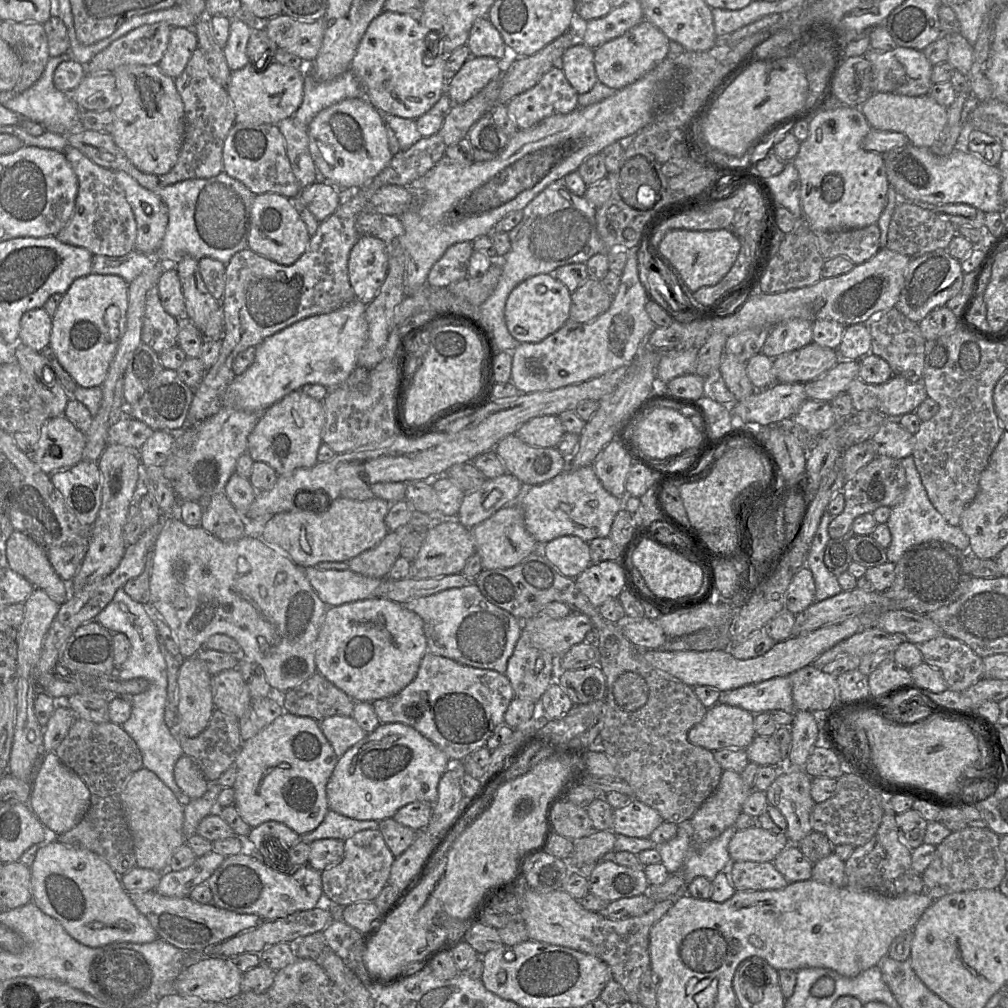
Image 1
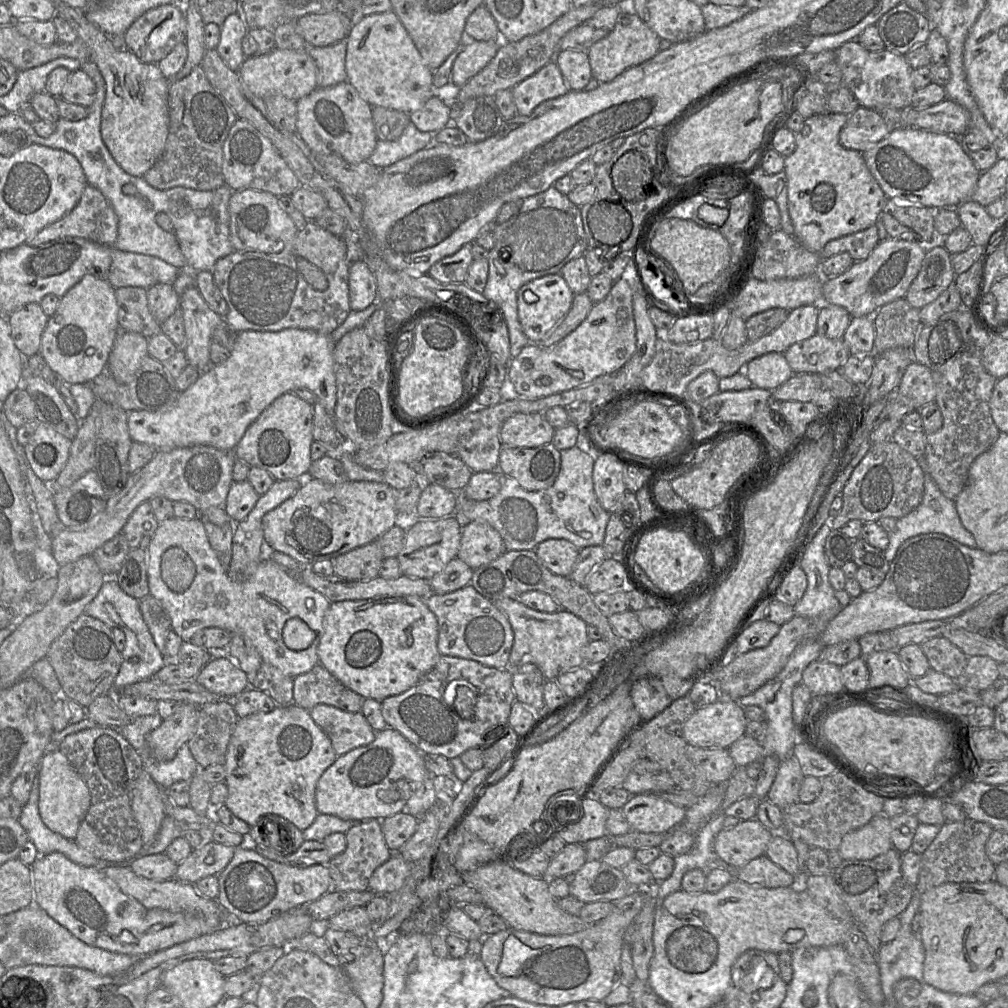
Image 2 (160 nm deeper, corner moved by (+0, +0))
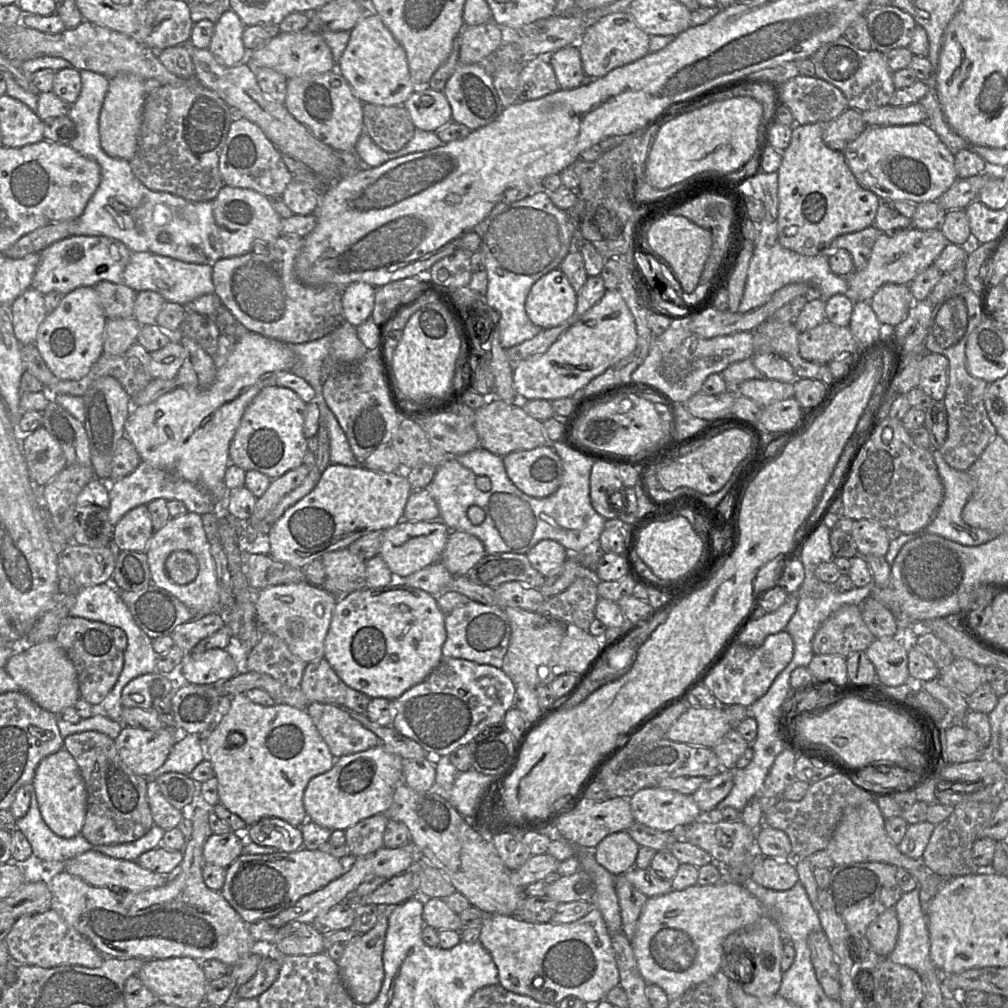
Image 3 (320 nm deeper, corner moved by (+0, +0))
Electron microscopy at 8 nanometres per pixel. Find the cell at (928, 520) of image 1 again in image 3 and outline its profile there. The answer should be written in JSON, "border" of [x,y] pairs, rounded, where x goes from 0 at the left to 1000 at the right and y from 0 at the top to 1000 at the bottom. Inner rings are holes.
{"border":[[[926,446],[925,451],[930,462],[930,467],[937,483],[937,491],[935,498],[930,506],[926,516],[913,528],[904,530],[894,530],[888,536],[883,537],[881,548],[878,552],[880,558],[885,561],[893,545],[902,537],[918,530],[928,530],[940,536],[949,538],[957,542],[970,542],[977,540],[986,535],[990,531],[985,528],[967,524],[956,518],[954,514],[954,506],[965,489],[965,477],[959,467],[952,467],[943,464],[936,455],[932,446]]]}

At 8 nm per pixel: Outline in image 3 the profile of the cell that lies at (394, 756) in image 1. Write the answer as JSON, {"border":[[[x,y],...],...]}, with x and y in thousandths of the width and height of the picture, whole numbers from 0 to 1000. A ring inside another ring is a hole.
{"border":[[[379,738],[360,746],[332,753],[330,761],[311,771],[302,785],[305,814],[330,823],[344,823],[373,808],[382,808],[390,795],[393,780],[400,776],[401,754]]]}

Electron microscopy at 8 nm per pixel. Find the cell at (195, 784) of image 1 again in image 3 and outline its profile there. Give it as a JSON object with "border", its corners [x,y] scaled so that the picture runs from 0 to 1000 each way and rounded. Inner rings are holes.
{"border":[[[199,790],[195,799],[188,802],[190,828],[182,841],[180,856],[164,878],[140,885],[94,880],[63,863],[52,867],[47,874],[52,887],[51,902],[84,929],[104,949],[142,952],[188,949],[197,954],[214,951],[227,958],[233,957],[257,939],[247,928],[247,917],[240,913],[218,884],[207,882],[201,874],[201,840],[210,827],[206,814],[209,803],[210,800],[203,799]]]}

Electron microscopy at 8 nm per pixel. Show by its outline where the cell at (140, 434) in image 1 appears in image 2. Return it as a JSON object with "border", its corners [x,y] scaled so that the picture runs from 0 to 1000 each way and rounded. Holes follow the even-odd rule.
{"border":[[[284,325],[278,328],[236,329],[227,354],[220,360],[208,362],[185,387],[180,388],[175,401],[161,410],[145,407],[127,409],[126,422],[133,438],[145,439],[155,446],[208,441],[218,446],[230,446],[241,434],[245,425],[278,392],[295,385],[309,387],[314,398],[326,412],[331,412],[333,403],[333,375],[331,370],[330,339],[326,331],[312,327]]]}

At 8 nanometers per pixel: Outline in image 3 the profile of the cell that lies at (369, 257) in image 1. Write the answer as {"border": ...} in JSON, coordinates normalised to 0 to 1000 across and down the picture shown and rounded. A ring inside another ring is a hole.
{"border":[[[351,280],[342,284],[338,292],[341,318],[354,324],[366,316],[371,305],[371,297],[372,285],[367,282]]]}

